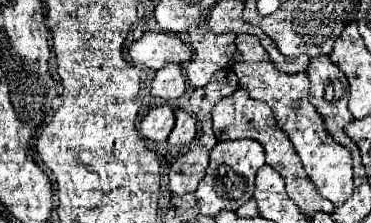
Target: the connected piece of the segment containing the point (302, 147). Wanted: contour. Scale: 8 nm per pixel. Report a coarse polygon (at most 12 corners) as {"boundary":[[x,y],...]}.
{"boundary":[[238,35],[240,87],[268,103],[318,193],[340,207],[352,155],[308,101],[306,73],[280,73]]}

